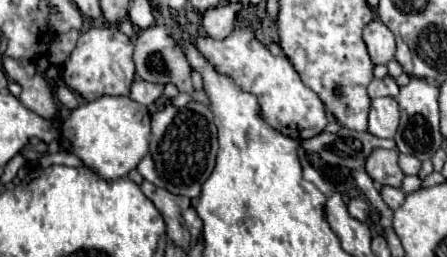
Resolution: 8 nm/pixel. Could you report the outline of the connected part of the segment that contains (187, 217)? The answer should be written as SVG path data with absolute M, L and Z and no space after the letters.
M190 207L190 209L186 209L182 215L184 215L184 221L186 221L186 227L188 227L190 235L192 235L192 237L198 237L200 231L202 231L202 219L198 217L196 209Z

